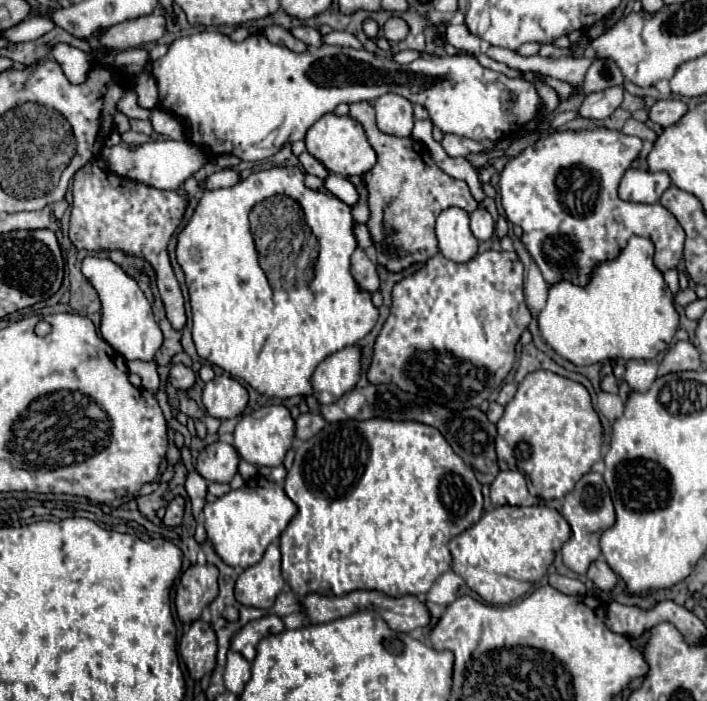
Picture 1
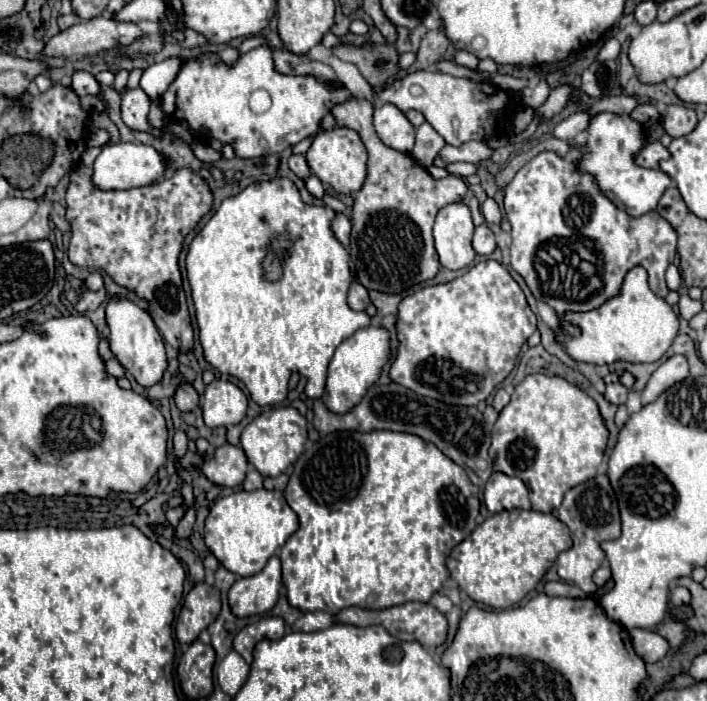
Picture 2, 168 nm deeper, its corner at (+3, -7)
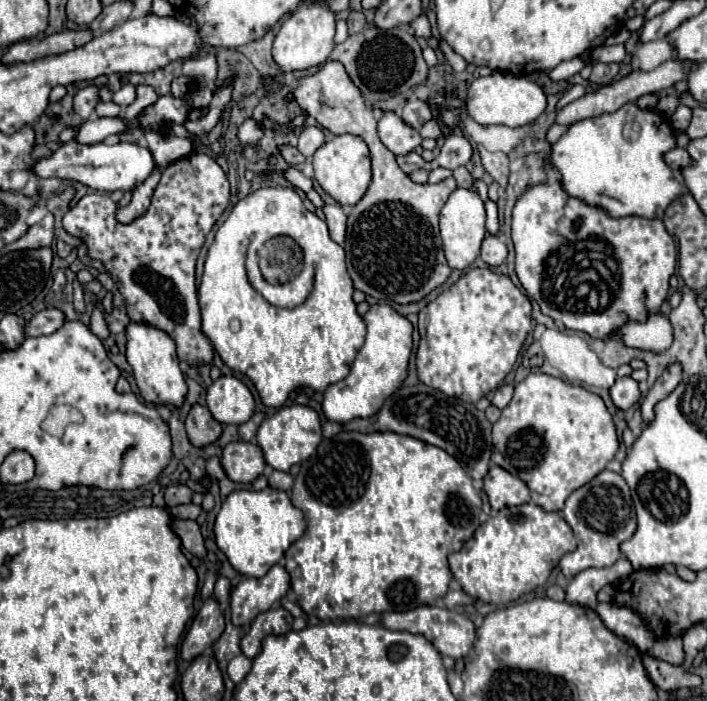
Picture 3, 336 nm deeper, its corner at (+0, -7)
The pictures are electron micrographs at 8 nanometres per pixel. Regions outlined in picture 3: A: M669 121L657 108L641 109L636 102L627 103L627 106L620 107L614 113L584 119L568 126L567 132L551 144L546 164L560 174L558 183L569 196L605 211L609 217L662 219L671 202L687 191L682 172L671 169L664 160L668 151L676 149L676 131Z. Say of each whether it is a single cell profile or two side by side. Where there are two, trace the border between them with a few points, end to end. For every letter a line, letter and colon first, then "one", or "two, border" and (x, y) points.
A: one

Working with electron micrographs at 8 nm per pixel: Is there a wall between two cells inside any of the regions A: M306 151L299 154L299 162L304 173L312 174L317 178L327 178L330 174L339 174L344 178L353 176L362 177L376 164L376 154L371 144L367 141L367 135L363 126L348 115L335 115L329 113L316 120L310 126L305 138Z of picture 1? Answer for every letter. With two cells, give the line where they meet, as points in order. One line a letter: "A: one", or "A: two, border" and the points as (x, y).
A: two, border (305, 151), (308, 151), (330, 172)

